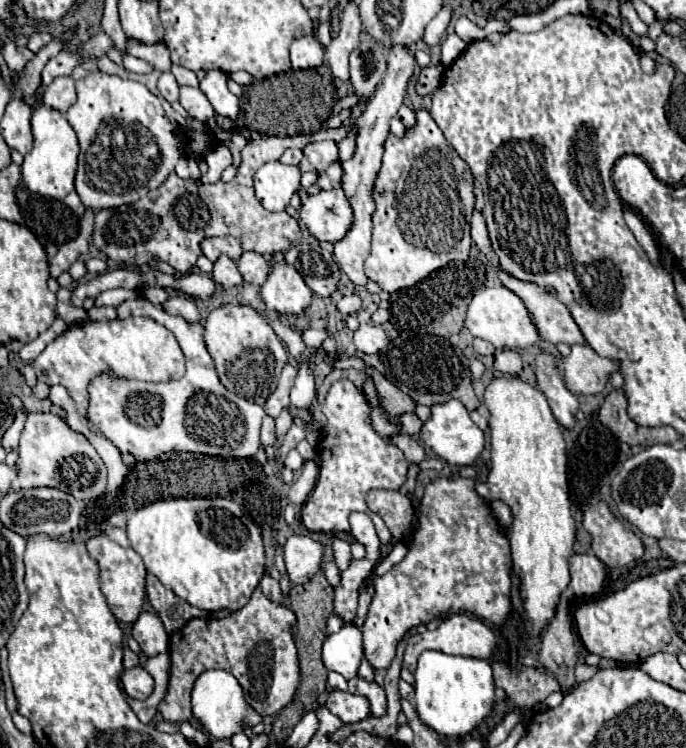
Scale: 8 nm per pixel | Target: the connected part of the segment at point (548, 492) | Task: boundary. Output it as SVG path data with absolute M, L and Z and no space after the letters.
M495 376L485 388L483 404L491 412L493 466L485 482L475 482L475 492L487 494L487 500L493 496L493 500L505 502L513 512L513 524L508 529L513 572L521 578L531 632L539 634L551 622L559 594L569 584L567 558L575 540L565 440L545 394L521 376Z

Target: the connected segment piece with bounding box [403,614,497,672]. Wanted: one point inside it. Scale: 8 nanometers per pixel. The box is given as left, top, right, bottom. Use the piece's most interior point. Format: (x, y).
(461, 635)

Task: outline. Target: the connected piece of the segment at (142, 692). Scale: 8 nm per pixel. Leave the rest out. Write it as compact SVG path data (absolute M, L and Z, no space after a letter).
M141 666L125 670L125 690L127 690L127 694L131 698L137 698L137 700L149 698L151 692L153 692L151 674L145 668L141 668Z

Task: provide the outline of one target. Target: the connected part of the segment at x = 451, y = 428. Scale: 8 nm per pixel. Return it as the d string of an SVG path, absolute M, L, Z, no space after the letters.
M449 400L445 404L431 406L431 418L423 424L419 440L433 448L433 452L453 466L469 466L473 464L485 448L485 436L481 428L469 418L467 408L459 400Z

